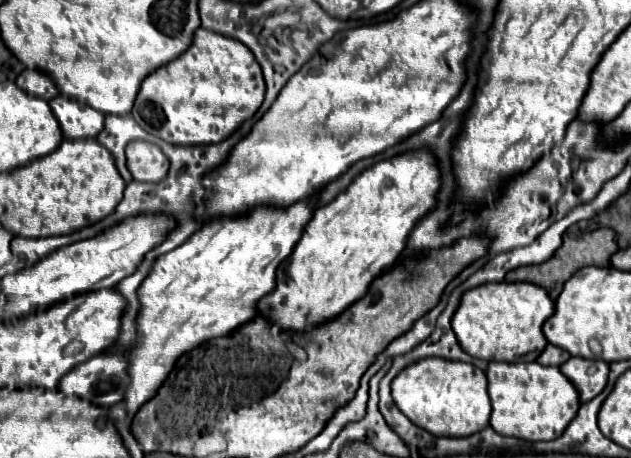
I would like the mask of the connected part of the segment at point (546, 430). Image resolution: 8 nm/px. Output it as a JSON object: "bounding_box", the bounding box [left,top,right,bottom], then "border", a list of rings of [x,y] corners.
{"bounding_box":[486,361,580,441],"border":[[[492,361],[486,371],[488,395],[492,401],[490,425],[496,433],[524,441],[550,441],[564,433],[580,409],[576,387],[562,375],[560,367],[540,363]]]}

